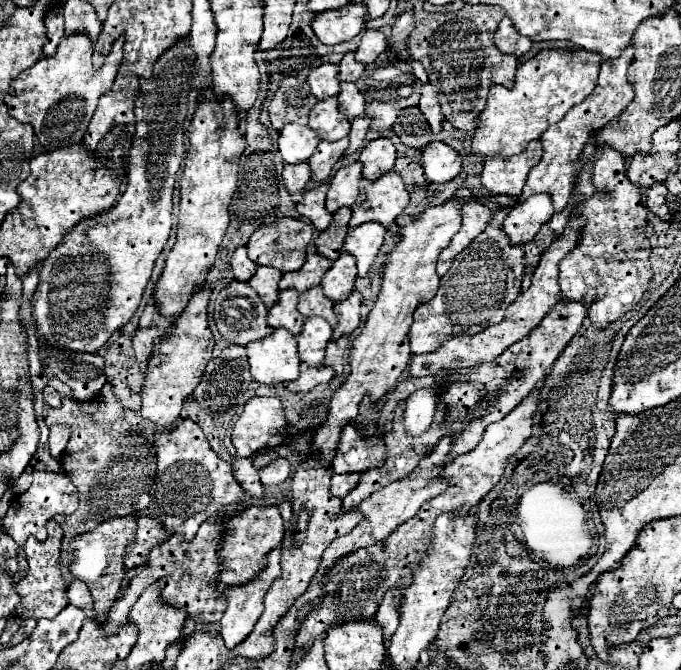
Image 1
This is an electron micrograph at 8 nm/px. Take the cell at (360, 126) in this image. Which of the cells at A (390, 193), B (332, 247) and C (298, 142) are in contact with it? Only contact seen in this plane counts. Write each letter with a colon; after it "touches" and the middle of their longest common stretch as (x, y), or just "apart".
A: apart
B: apart
C: apart

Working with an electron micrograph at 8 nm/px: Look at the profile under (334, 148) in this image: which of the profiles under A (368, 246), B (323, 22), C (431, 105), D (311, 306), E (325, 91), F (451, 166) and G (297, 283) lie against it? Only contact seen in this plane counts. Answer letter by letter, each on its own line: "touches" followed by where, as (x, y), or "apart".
A: apart
B: apart
C: apart
D: apart
E: apart
F: apart
G: apart

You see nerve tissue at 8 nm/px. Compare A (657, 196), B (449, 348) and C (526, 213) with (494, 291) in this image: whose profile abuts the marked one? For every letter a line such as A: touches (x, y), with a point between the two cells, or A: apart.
A: apart
B: touches (471, 334)
C: touches (506, 233)

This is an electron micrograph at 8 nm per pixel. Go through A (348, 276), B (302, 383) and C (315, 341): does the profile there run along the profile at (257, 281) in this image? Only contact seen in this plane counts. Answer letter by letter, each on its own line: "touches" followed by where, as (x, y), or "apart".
A: apart
B: apart
C: apart

